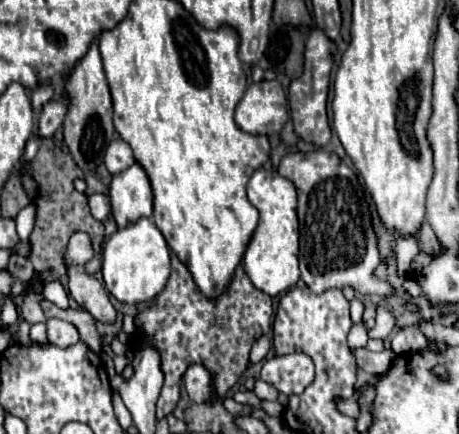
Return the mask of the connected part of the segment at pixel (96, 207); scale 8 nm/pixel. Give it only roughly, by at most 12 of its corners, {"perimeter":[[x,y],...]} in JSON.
{"perimeter":[[103,194],[89,196],[93,214],[101,220],[111,214],[109,198]]}

